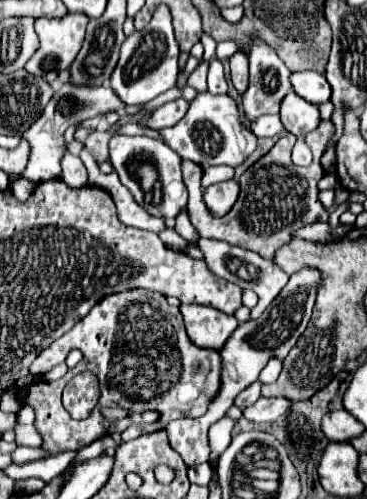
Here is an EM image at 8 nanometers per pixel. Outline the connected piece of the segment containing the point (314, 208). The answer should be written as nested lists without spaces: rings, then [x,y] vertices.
[[[324,120],[320,124],[320,128],[306,134],[304,142],[310,146],[314,162],[308,168],[304,168],[304,166],[296,166],[290,158],[292,148],[296,144],[296,136],[290,132],[284,134],[266,156],[262,156],[256,164],[252,164],[240,176],[240,196],[238,196],[234,208],[222,218],[210,216],[210,212],[202,200],[200,166],[184,160],[182,174],[184,174],[184,184],[188,188],[188,194],[190,194],[190,198],[188,198],[190,222],[194,224],[194,228],[198,230],[198,234],[202,238],[224,240],[232,246],[254,250],[266,260],[274,260],[276,250],[294,238],[292,232],[296,232],[298,228],[302,228],[306,224],[328,222],[328,218],[330,218],[328,210],[322,206],[322,202],[318,198],[318,194],[320,194],[318,182],[324,176],[320,158],[328,146],[328,142],[332,140],[332,136],[334,136],[334,126],[332,126],[332,122],[324,122]]]

